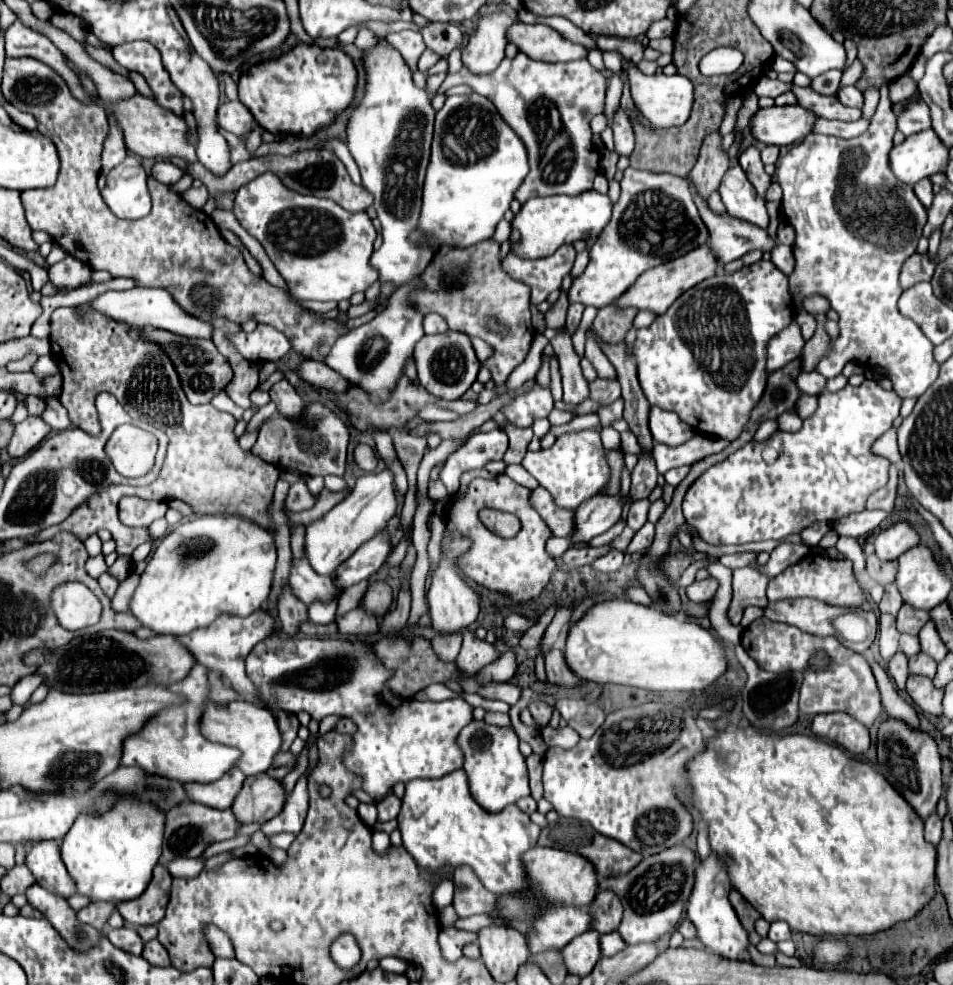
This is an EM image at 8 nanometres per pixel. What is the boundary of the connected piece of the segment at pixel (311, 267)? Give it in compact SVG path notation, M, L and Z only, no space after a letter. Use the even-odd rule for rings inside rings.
M267 173L237 191L233 213L263 245L297 299L343 301L353 293L365 293L377 281L369 265L377 231L367 213L349 213L329 199L293 193Z

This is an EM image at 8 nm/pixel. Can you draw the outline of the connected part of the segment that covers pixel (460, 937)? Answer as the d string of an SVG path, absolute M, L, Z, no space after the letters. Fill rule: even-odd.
M443 927L439 933L439 945L447 961L457 961L463 955L461 947L467 943L471 943L469 931L459 931L455 927Z

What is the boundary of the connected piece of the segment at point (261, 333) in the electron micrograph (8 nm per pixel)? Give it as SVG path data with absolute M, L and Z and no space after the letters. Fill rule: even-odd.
M259 323L253 333L239 331L235 335L229 335L227 339L251 363L279 361L291 351L289 339L281 331L265 323Z

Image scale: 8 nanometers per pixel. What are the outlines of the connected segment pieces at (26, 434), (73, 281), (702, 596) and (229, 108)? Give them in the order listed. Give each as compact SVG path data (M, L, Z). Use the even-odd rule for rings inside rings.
M31 417L31 419L25 419L23 423L15 425L15 433L7 445L9 457L13 457L13 459L25 457L31 449L35 449L41 443L41 439L49 431L51 429L39 417Z
M67 255L63 261L49 267L49 279L55 285L67 287L67 289L89 283L89 273L91 273L91 269L85 263L81 263L79 259L75 259L73 255Z
M709 577L709 579L705 579L705 581L693 581L693 583L685 589L689 601L693 601L693 603L703 603L703 601L713 599L715 591L717 591L717 581L715 581L713 577Z
M227 101L217 109L217 123L225 131L231 131L237 137L241 137L251 131L253 115L241 101Z

